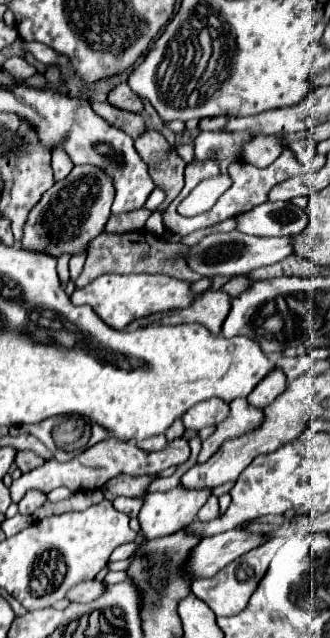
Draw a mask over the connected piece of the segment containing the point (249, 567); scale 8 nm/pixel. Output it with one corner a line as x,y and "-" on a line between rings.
259,545
255,549
251,549
249,553
237,557
235,561
231,561
221,575
217,575
215,579
209,579
209,581
193,581
191,585
191,591
201,599
205,601
213,611
215,615
235,615
235,613
241,613
247,603
249,603
249,597
253,595
253,591
257,589
259,581
263,579
267,567
269,567
269,561
271,561
271,553
267,551
265,545

